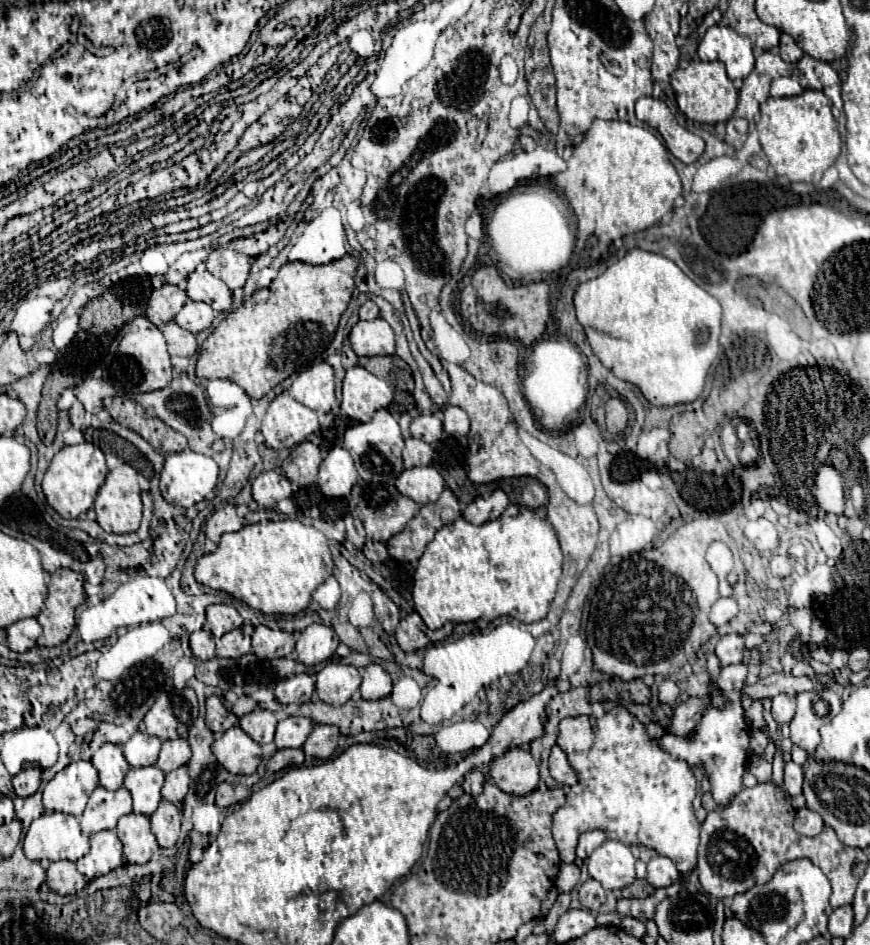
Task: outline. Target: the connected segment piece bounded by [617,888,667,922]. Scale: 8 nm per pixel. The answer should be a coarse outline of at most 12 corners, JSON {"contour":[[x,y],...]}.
{"contour":[[665,888],[643,900],[617,902],[621,916],[641,922],[653,920],[655,906],[665,898]]}

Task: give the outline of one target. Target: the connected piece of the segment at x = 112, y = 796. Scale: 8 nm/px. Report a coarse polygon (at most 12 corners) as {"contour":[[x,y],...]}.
{"contour":[[97,786],[81,814],[81,830],[91,836],[115,830],[131,814],[127,788]]}

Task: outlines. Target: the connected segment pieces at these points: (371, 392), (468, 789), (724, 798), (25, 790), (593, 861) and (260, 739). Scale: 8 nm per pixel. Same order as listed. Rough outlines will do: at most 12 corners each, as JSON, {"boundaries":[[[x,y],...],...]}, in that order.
{"boundaries":[[[347,370],[341,411],[365,422],[392,402],[383,378]],[[469,770],[461,784],[465,793],[477,796],[483,774]],[[745,664],[717,678],[725,706],[707,706],[691,738],[655,742],[703,768],[717,806],[743,790],[749,726],[737,692]],[[41,768],[21,770],[13,778],[17,796],[31,796],[41,784]],[[605,840],[587,858],[605,890],[635,882],[627,844]],[[255,708],[241,718],[241,730],[257,744],[275,736],[273,712]]]}

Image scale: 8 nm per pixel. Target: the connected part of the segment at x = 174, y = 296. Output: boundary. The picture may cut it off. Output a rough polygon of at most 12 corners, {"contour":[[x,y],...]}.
{"contour":[[181,288],[151,292],[145,314],[161,328],[187,302]]}

